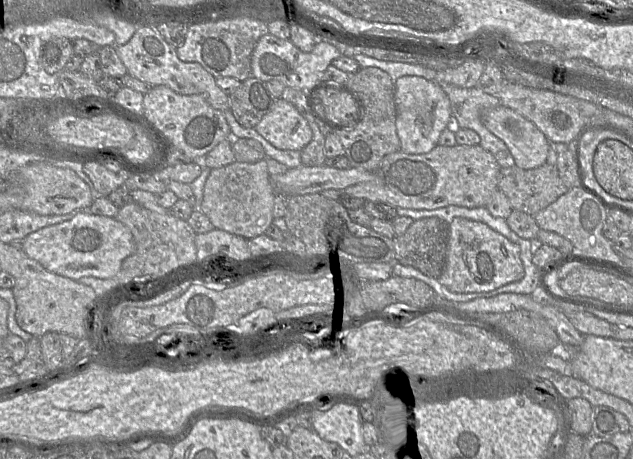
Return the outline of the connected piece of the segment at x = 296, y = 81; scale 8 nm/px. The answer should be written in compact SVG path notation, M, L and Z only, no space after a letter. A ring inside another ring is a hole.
M270 33L257 41L251 55L252 76L262 81L279 80L285 86L304 90L311 89L322 78L325 69L342 54L334 45L317 42L311 52L299 50L290 39L280 39Z

